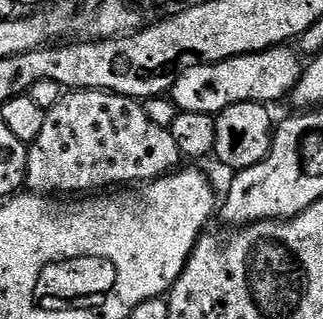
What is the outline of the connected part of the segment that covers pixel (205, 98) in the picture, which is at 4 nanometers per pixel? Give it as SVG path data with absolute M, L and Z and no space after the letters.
M275 47L259 53L245 53L227 61L189 65L183 73L179 73L168 96L181 112L200 111L211 115L223 113L236 103L271 103L281 97L289 98L304 70L303 58L295 53L290 47Z

